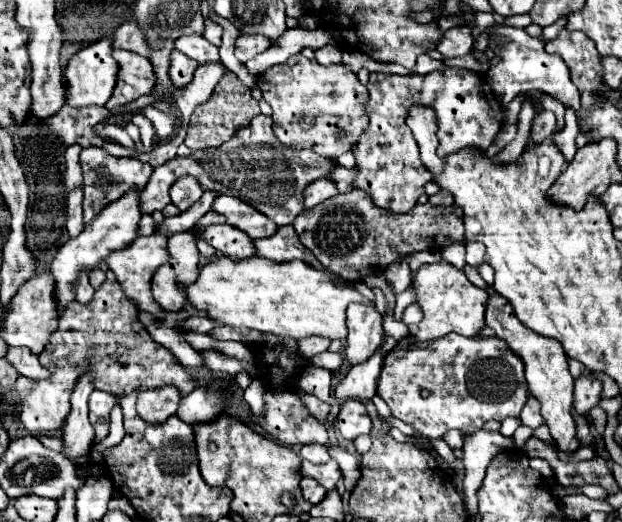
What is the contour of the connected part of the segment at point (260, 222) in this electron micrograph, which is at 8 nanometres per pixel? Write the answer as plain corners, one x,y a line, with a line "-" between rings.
219,196
213,204
213,210
223,214
231,226
247,232
251,238
267,238
277,230
275,222
235,196

